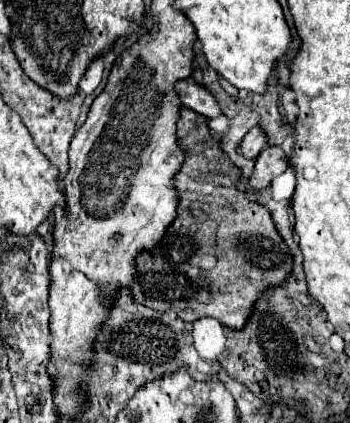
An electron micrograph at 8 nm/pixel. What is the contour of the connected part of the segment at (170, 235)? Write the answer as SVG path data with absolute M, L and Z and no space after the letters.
M181 107L179 113L177 145L185 153L185 161L175 173L175 189L179 199L177 217L153 249L143 249L137 255L137 273L129 287L131 297L135 303L141 303L149 309L175 311L187 323L193 323L201 317L215 317L225 327L237 329L243 327L247 315L251 315L251 307L259 297L259 291L265 291L267 287L279 285L287 279L293 259L289 247L273 227L269 211L235 187L239 181L239 169L233 167L227 155L223 155L219 139L211 137L209 127L205 125L207 119L203 119L203 115L195 115L187 107Z

